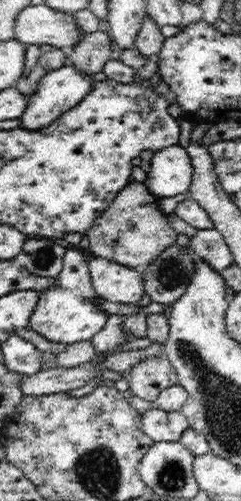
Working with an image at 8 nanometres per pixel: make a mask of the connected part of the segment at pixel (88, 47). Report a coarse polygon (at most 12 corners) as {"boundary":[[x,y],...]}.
{"boundary":[[108,28],[84,35],[68,64],[87,75],[112,59]]}

